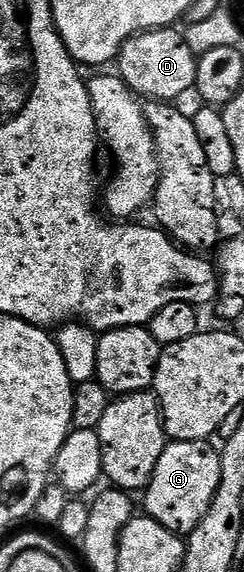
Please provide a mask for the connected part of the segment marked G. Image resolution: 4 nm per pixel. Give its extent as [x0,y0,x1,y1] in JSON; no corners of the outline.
[147,439,221,532]

